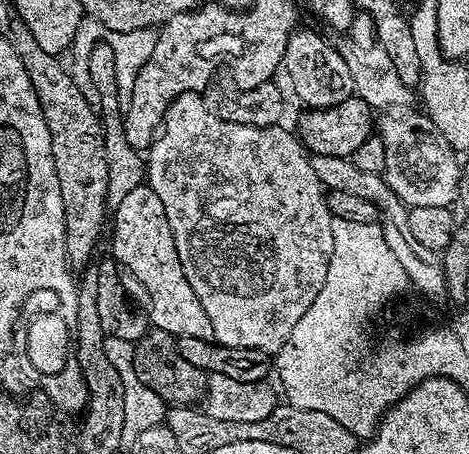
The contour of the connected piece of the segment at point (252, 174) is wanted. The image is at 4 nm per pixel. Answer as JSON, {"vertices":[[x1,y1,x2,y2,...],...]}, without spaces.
{"vertices":[[186,93,171,104,165,114,163,130,153,140,153,146,147,151,147,185,163,201,163,209,167,212,167,221,171,225,171,233,175,237,175,249,179,249,179,261,183,261,183,273,187,273,187,281,191,281,191,289,195,289,195,297,199,297,199,305,207,317,211,317,213,339,224,347,235,349,259,349,275,353,283,349,287,337,291,337,291,329,295,329,299,317,311,309,311,301,319,297,319,289,323,289,323,281,327,281,327,265,331,265,330,215,325,201,326,188,315,177,315,169,311,169,311,158,302,142,292,130,284,131,284,126,252,127,239,125,219,116,211,110,194,93]]}

